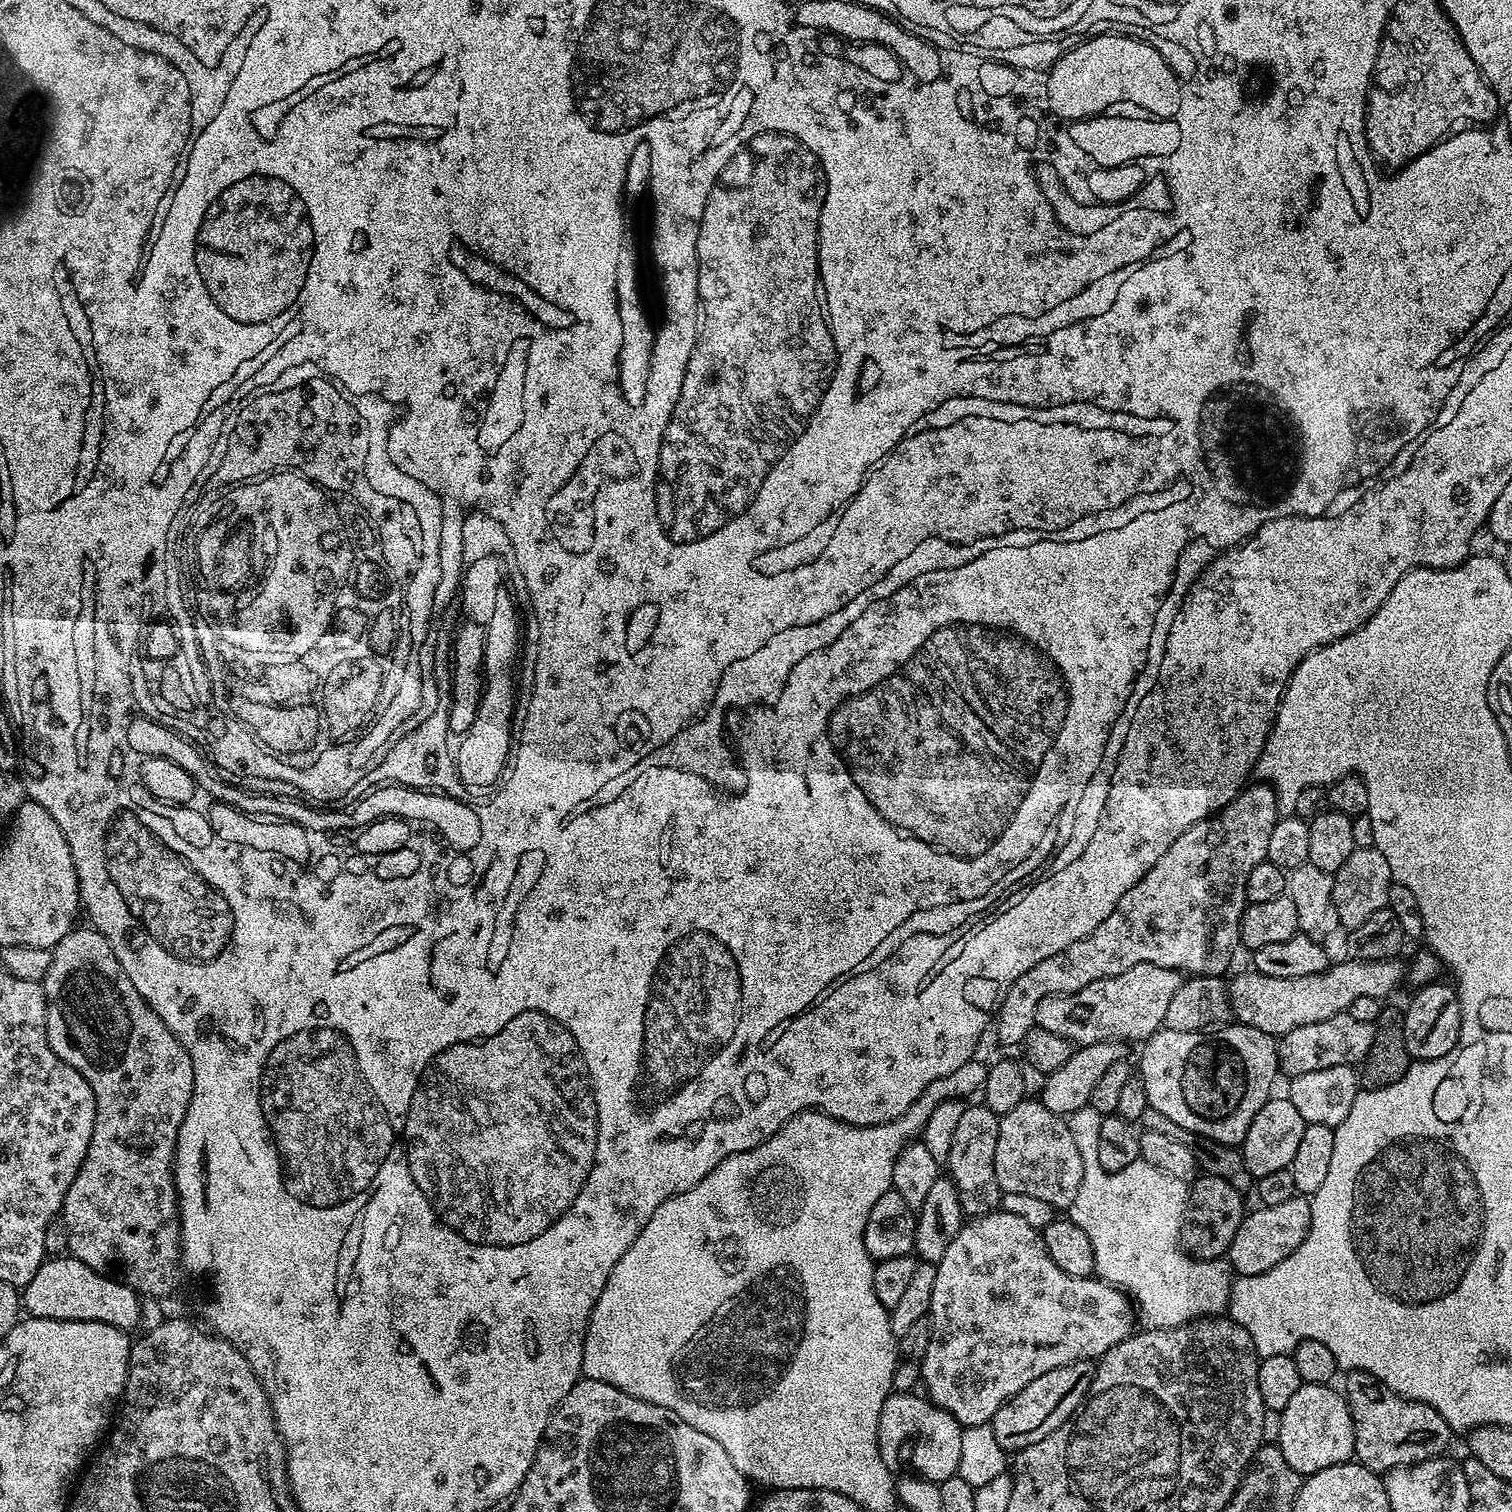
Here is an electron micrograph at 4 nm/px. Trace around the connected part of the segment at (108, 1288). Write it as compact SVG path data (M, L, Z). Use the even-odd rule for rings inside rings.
M71 1254L45 1259L34 1278L22 1288L22 1308L29 1317L98 1322L119 1328L125 1334L140 1324L140 1303L142 1300L136 1289L90 1270L90 1266Z

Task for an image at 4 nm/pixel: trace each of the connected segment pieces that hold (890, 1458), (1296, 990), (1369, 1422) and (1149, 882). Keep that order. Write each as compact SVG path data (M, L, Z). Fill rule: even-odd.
M896 1390L886 1398L886 1402L882 1406L882 1414L878 1418L880 1457L882 1462L886 1462L886 1466L893 1470L899 1470L908 1460L909 1466L912 1467L909 1469L917 1476L937 1482L949 1480L951 1476L957 1475L959 1470L964 1428L950 1413L942 1410L937 1404L933 1404L927 1395L919 1395L915 1396L912 1392L899 1392L899 1390Z
M1345 958L1341 964L1329 963L1326 970L1318 974L1306 974L1298 978L1274 978L1255 970L1247 970L1241 976L1230 980L1228 996L1232 999L1232 1014L1239 1023L1262 1030L1274 1037L1285 1036L1290 1030L1298 1030L1298 1026L1310 1026L1310 1022L1326 1022L1326 1018L1334 1018L1340 1012L1347 1012L1350 1002L1358 998L1378 998L1383 1001L1406 980L1405 965L1395 960L1354 960Z
M1349 1371L1342 1395L1348 1402L1354 1426L1354 1456L1364 1467L1377 1474L1392 1468L1408 1468L1418 1462L1444 1456L1452 1444L1454 1430L1429 1404L1399 1396L1390 1386L1368 1372Z
M1252 782L1241 788L1239 794L1225 808L1220 809L1211 818L1199 820L1197 824L1190 826L1190 830L1186 830L1186 834L1182 834L1182 838L1178 838L1178 842L1174 842L1174 846L1170 846L1170 850L1166 850L1166 854L1162 854L1162 858L1158 858L1158 862L1154 862L1154 866L1150 866L1147 874L1134 886L1130 886L1130 890L1126 890L1126 894L1122 894L1122 898L1118 898L1118 906L1114 906L1110 918L1103 920L1086 938L1082 938L1078 942L1070 942L1070 946L1066 946L1066 950L1062 950L1058 954L1050 954L1050 958L1042 958L1042 962L1038 962L1038 966L1030 966L1030 970L1026 970L1026 974L1022 974L1022 978L1018 978L1014 982L1014 986L1010 986L1010 990L1004 992L1000 1006L994 1013L994 1032L996 1028L997 1038L1004 1044L1023 1045L1028 1031L1036 1027L1038 1002L1042 1002L1042 998L1074 994L1078 990L1082 990L1082 986L1090 986L1090 982L1095 980L1122 974L1126 970L1130 970L1130 966L1153 964L1154 966L1175 968L1181 974L1223 977L1225 975L1224 971L1231 966L1232 959L1236 956L1236 948L1239 949L1241 947L1240 923L1242 922L1244 909L1248 904L1248 899L1246 898L1246 878L1250 878L1250 870L1254 870L1254 866L1258 866L1263 860L1268 858L1270 833L1274 831L1277 819L1276 791L1267 782Z

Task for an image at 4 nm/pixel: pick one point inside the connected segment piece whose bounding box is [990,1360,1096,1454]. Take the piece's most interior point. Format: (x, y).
(1037, 1410)

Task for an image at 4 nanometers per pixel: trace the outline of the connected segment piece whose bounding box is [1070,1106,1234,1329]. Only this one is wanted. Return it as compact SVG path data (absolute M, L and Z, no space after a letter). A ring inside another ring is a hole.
M1082 1107L1074 1114L1074 1131L1076 1133L1076 1145L1078 1154L1082 1154L1082 1186L1078 1186L1078 1198L1074 1198L1070 1209L1070 1219L1086 1233L1090 1238L1090 1246L1094 1246L1095 1275L1104 1283L1112 1285L1113 1288L1123 1290L1130 1297L1133 1305L1138 1309L1138 1320L1145 1329L1150 1328L1177 1328L1183 1324L1191 1324L1197 1320L1219 1316L1228 1307L1228 1299L1232 1293L1232 1281L1234 1273L1232 1265L1220 1260L1197 1260L1196 1257L1188 1255L1182 1247L1182 1229L1184 1227L1184 1213L1188 1211L1188 1197L1190 1188L1187 1183L1178 1178L1170 1178L1170 1174L1162 1174L1162 1170L1154 1170L1154 1166L1147 1164L1145 1160L1135 1160L1130 1166L1126 1166L1117 1172L1108 1172L1100 1164L1098 1158L1098 1146L1100 1145L1100 1122L1101 1114L1098 1110L1090 1107Z

